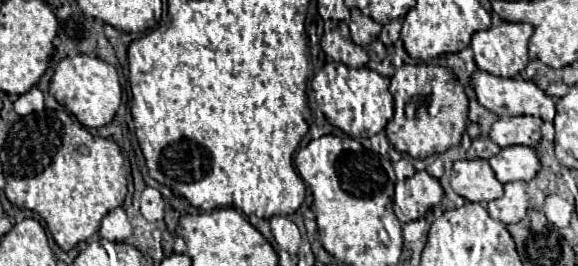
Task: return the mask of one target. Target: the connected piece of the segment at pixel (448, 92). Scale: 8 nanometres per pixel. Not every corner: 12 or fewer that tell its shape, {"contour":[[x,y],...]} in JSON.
{"contour":[[451,67],[389,81],[393,147],[413,159],[461,143],[469,99]]}

